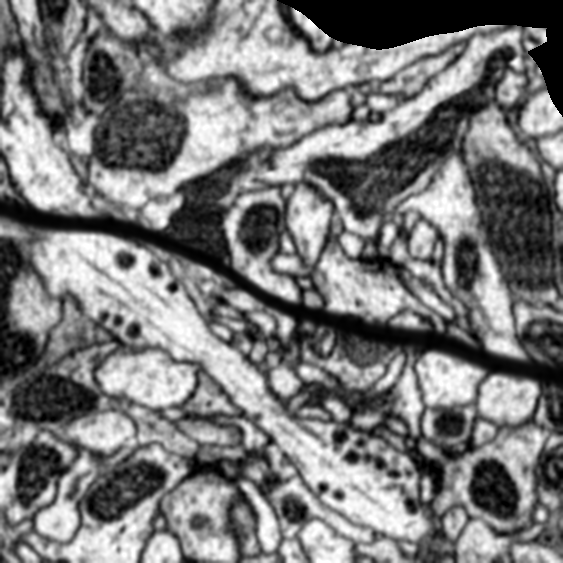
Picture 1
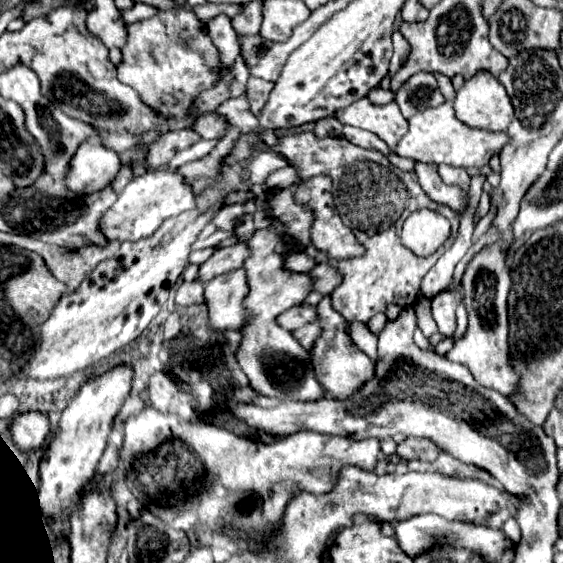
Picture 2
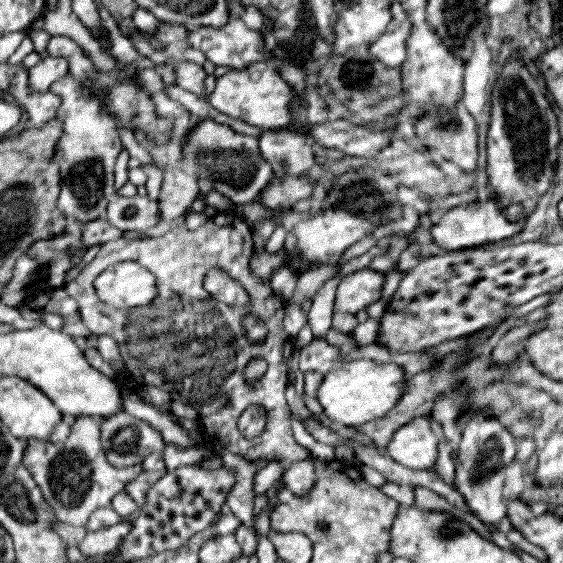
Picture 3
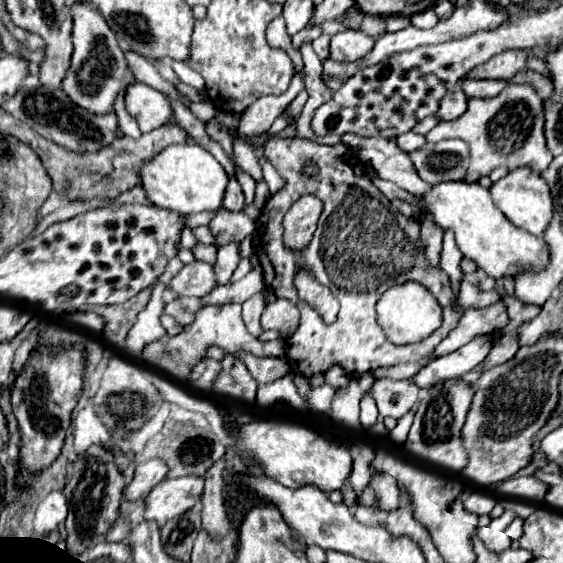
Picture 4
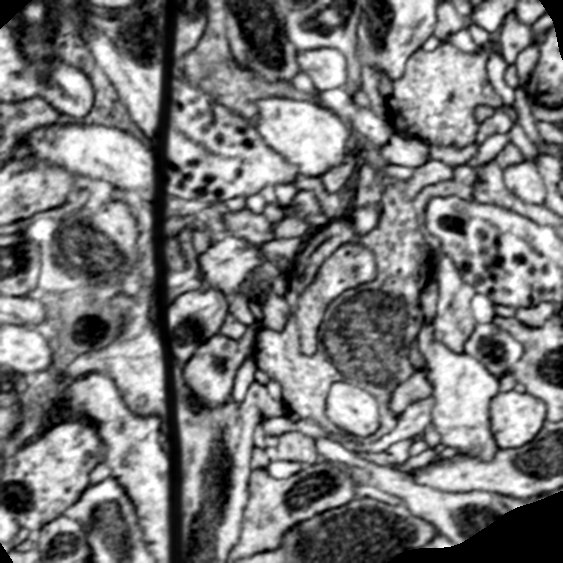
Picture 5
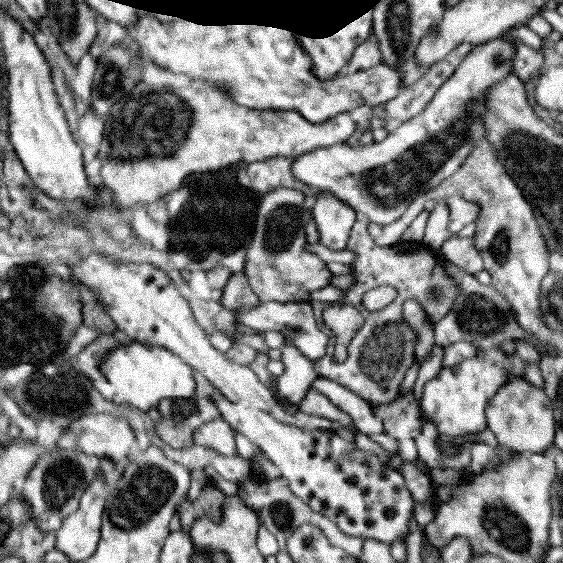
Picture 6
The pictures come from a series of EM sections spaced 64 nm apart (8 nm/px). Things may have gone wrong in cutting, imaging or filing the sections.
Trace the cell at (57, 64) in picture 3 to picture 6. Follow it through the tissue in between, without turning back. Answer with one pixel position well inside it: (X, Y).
(524, 34)

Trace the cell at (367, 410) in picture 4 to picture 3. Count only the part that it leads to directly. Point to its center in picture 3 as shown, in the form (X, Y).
(155, 179)

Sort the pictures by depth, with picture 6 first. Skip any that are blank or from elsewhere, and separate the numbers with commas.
6, 1, 2, 5, 4, 3

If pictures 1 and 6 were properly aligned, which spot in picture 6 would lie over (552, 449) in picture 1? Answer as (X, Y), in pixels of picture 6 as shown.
(558, 478)

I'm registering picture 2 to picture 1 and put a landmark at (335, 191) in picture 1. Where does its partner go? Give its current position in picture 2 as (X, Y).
(371, 378)

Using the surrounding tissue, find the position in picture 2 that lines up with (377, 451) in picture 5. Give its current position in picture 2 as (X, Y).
(471, 230)

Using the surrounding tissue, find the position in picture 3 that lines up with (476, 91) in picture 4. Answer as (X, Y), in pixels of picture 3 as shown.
(108, 518)

